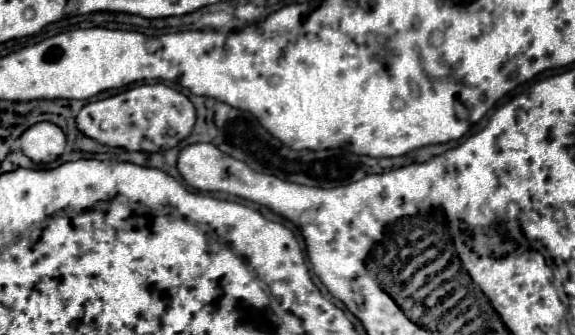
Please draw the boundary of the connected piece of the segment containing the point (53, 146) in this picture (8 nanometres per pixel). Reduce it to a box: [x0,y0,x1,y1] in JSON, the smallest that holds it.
[21,122,65,162]

